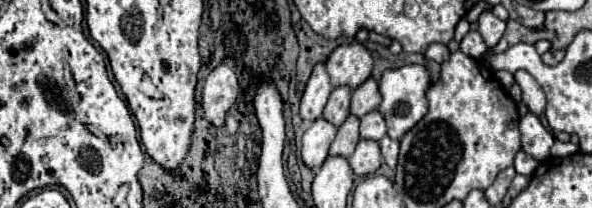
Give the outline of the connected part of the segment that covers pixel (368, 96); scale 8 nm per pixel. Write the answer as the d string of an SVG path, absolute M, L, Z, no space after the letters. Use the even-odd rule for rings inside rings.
M367 78L361 86L357 86L353 90L353 96L351 96L351 114L361 118L367 112L375 110L379 104L381 104L381 96L379 96L377 80Z

